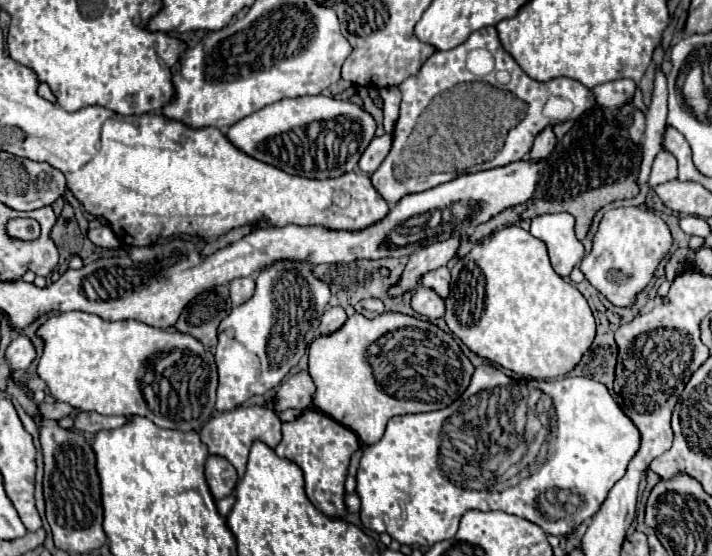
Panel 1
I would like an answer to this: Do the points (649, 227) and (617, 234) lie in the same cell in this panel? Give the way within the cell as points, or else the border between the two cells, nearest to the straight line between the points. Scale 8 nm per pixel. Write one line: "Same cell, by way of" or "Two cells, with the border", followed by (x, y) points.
Same cell, by way of (649, 231)

